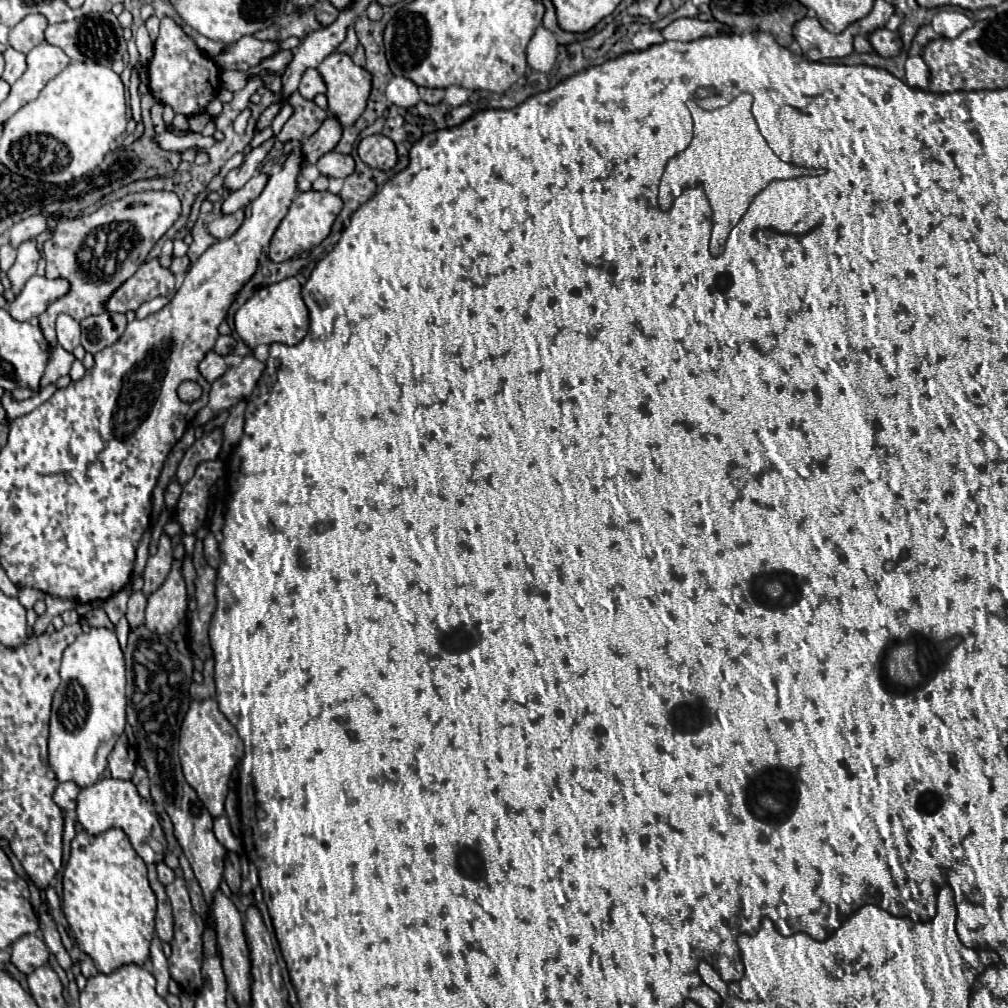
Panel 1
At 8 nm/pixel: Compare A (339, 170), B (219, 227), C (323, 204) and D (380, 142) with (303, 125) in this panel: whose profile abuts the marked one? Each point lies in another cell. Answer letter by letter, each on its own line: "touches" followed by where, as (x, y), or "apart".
A: apart
B: apart
C: apart
D: apart

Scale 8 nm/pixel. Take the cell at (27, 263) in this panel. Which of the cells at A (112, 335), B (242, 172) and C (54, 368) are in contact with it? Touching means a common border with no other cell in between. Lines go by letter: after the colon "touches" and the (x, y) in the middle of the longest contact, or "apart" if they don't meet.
A: apart
B: apart
C: touches (42, 253)

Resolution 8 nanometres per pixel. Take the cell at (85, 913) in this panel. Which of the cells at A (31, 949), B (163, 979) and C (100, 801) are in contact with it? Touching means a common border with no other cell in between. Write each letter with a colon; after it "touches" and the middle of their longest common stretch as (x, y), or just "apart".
A: apart
B: touches (150, 944)
C: touches (124, 833)

